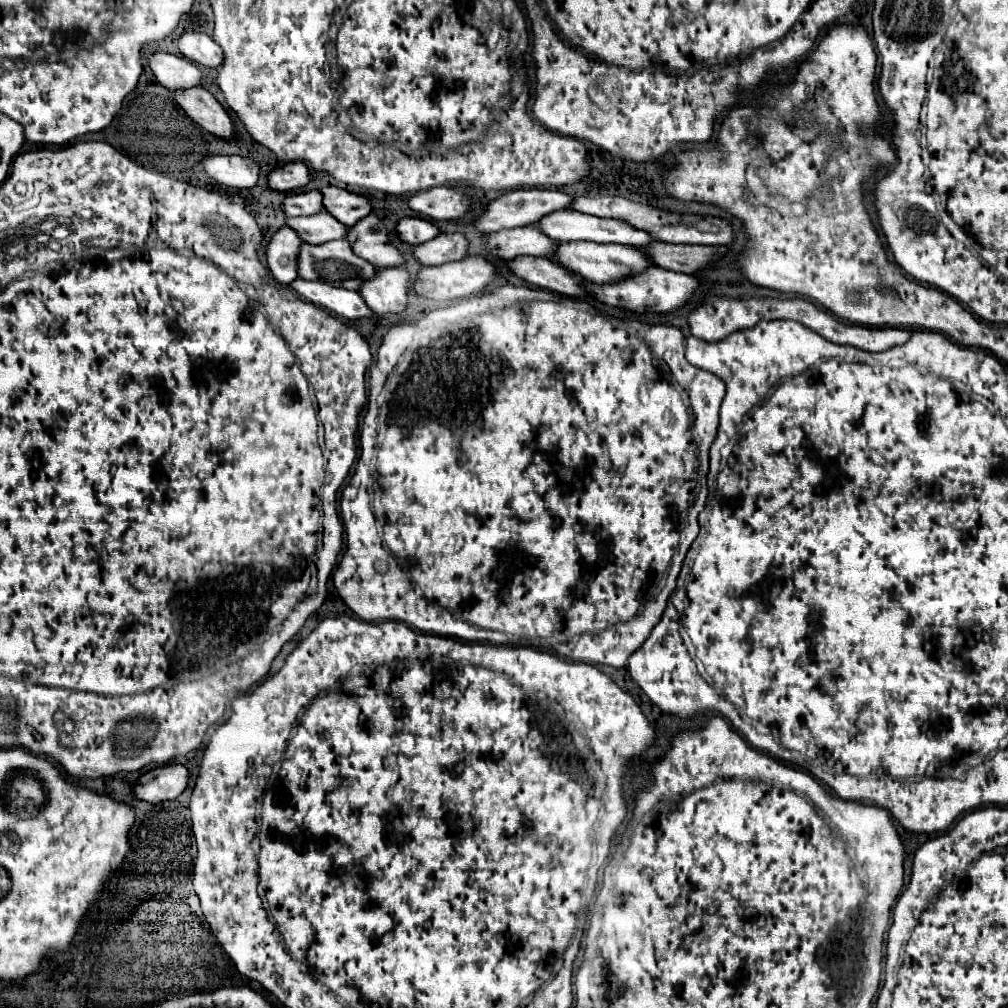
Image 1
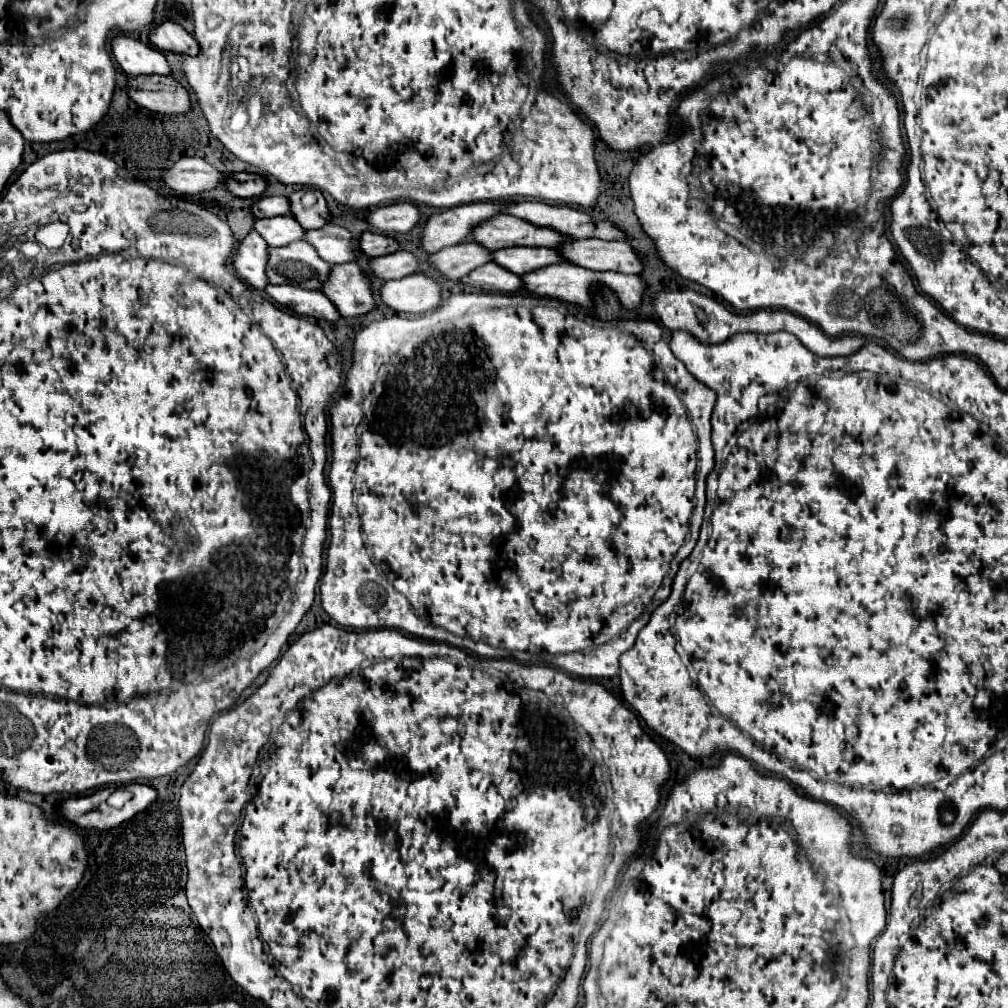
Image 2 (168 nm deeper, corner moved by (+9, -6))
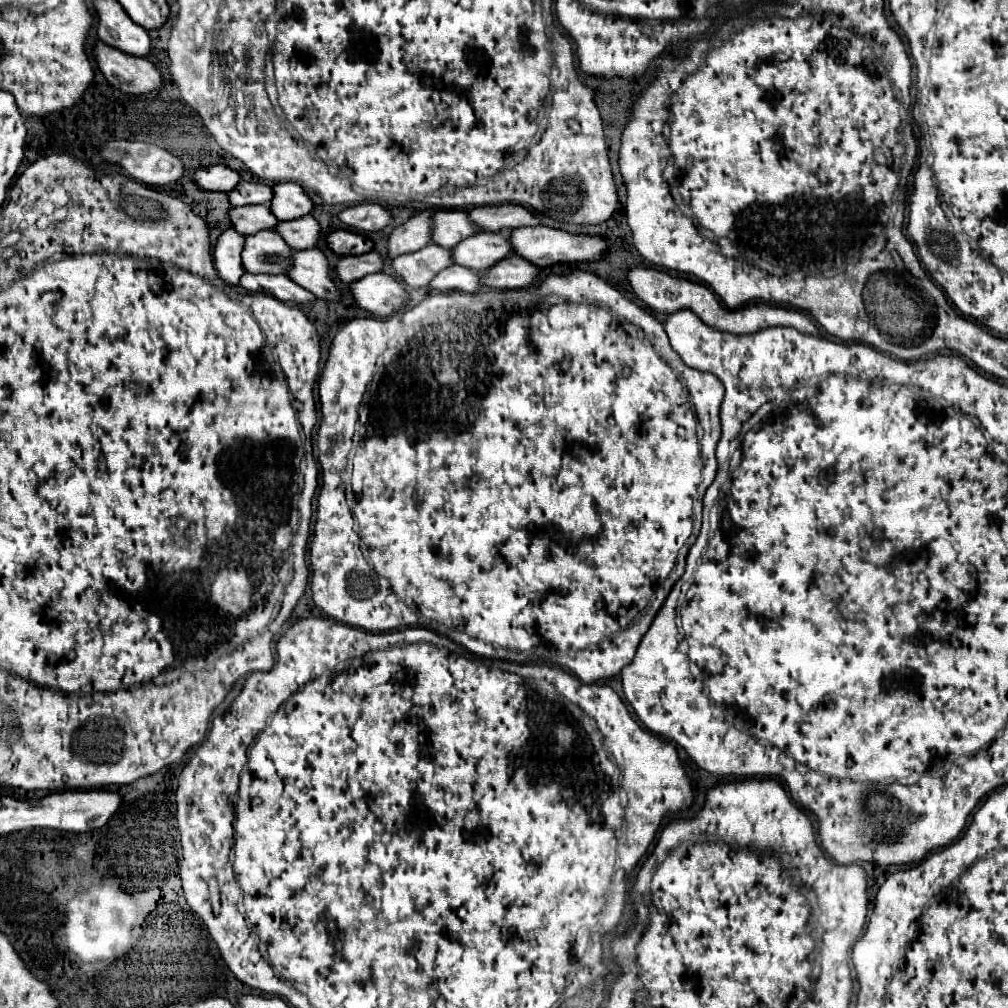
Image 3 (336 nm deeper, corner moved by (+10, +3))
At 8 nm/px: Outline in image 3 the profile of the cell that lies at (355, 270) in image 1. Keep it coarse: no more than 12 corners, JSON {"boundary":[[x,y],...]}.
{"boundary":[[274,230],[246,236],[250,274],[288,274],[294,248]]}

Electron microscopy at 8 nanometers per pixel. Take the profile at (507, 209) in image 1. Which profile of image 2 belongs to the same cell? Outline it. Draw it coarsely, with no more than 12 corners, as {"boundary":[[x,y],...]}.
{"boundary":[[471,203],[433,213],[421,233],[425,253],[469,239],[469,229],[503,209]]}

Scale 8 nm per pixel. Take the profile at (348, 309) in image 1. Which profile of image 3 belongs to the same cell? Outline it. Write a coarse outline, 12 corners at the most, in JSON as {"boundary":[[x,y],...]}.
{"boundary":[[244,274],[240,286],[282,302],[312,302],[286,274]]}

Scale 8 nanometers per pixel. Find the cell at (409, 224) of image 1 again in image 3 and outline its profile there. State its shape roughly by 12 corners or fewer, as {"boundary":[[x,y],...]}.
{"boundary":[[336,230],[328,246],[342,256],[358,256],[374,248],[362,234]]}

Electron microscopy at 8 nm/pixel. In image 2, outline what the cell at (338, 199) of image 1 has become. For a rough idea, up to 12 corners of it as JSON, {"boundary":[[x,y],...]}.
{"boundary":[[317,191],[311,207],[301,193],[289,195],[291,215],[305,231],[329,221],[325,197]]}

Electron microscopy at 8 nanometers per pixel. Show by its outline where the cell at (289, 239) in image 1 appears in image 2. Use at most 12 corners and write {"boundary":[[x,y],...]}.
{"boundary":[[255,231],[241,241],[231,265],[253,289],[267,285],[267,243]]}

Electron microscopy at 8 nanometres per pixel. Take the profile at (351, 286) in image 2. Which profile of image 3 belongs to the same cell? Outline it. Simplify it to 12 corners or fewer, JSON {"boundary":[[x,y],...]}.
{"boundary":[[300,250],[288,274],[316,298],[340,302],[322,250]]}

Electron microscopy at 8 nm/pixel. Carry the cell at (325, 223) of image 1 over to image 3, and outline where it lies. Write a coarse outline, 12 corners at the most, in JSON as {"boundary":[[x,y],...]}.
{"boundary":[[268,206],[230,210],[232,226],[240,234],[274,230],[278,218]]}

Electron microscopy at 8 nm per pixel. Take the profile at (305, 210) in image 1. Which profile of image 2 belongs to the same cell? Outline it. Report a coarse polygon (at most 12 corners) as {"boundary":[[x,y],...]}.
{"boundary":[[261,195],[251,213],[257,219],[287,215],[287,197]]}

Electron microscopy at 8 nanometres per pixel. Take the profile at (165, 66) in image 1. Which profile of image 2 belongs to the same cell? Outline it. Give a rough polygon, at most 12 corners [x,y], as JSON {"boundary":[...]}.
{"boundary":[[117,35],[111,53],[127,75],[169,75],[161,51]]}

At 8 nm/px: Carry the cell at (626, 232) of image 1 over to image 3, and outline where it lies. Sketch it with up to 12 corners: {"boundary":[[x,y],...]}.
{"boundary":[[438,210],[432,218],[432,242],[454,248],[478,228],[468,210]]}

